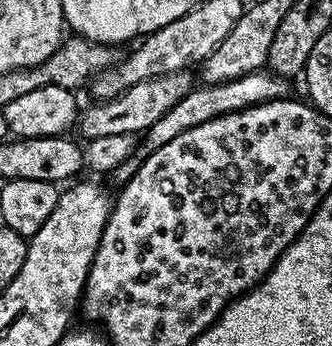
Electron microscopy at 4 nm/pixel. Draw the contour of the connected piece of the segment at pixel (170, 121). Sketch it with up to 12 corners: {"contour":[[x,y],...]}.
{"contour":[[264,69],[198,86],[141,139],[153,152],[173,137],[258,103],[288,98]]}

